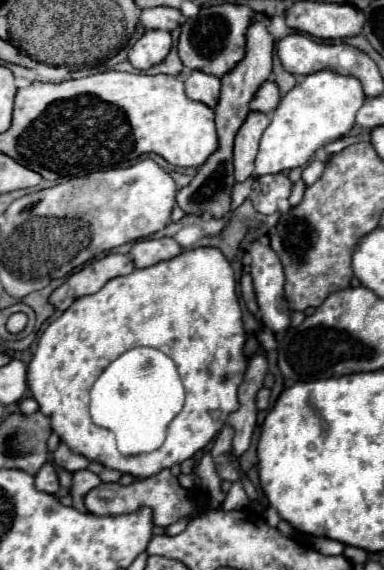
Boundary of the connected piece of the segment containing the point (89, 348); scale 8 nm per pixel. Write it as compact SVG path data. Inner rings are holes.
M216 247L184 249L172 259L160 261L158 265L150 265L146 269L134 269L134 273L124 277L114 277L98 293L76 299L40 335L36 353L27 367L27 385L31 396L38 401L40 411L50 417L52 429L72 451L110 469L136 475L138 479L146 479L160 473L162 469L170 469L172 465L190 459L196 451L204 449L224 427L228 413L238 409L238 385L242 383L242 377L246 373L244 341L246 333L242 323L242 309L236 295L234 271L228 259ZM134 347L154 347L166 353L176 363L186 387L186 403L184 409L170 421L166 441L158 451L124 457L116 449L114 433L108 429L100 429L92 423L88 411L88 393L100 373L114 359Z

